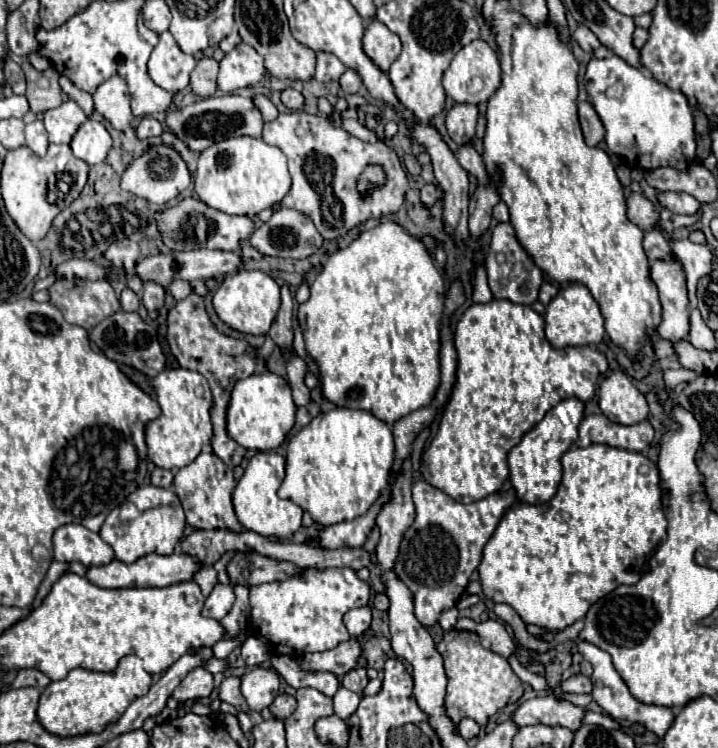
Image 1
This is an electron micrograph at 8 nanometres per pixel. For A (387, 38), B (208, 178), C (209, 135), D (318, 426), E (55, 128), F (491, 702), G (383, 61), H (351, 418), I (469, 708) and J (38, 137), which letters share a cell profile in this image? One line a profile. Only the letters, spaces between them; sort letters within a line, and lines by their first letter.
A G
B
C
D H
E
F I
J

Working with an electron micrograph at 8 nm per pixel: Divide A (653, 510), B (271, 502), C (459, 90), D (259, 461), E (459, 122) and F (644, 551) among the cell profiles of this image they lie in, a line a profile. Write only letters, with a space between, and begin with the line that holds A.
A F
B D
C
E

